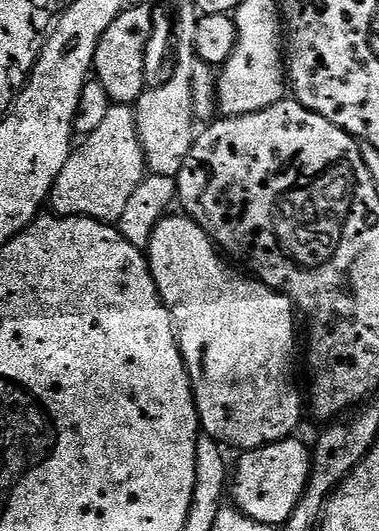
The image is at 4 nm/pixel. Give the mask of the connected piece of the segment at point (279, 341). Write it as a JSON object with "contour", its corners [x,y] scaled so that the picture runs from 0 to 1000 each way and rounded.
{"contour":[[[435,405],[406,427],[401,448],[385,467],[385,482],[391,499],[401,507],[401,524],[409,525],[412,539],[422,550],[422,561],[427,561],[435,578],[443,580],[454,595],[454,612],[464,620],[464,644],[475,655],[485,689],[496,693],[496,712],[507,718],[507,734],[517,746],[517,772],[528,783],[530,810],[546,821],[562,823],[562,827],[588,834],[594,840],[615,838],[623,849],[678,846],[726,831],[763,829],[778,817],[770,814],[789,804],[792,791],[802,785],[802,763],[807,770],[805,750],[802,755],[792,750],[792,740],[781,734],[778,721],[770,719],[770,670],[781,665],[781,605],[786,606],[786,589],[773,576],[770,565],[755,554],[702,540],[689,529],[678,529],[662,518],[646,518],[641,512],[636,512],[639,516],[620,514],[609,507],[615,501],[594,490],[580,471],[549,448],[544,435],[533,435],[533,427],[522,427],[522,420],[512,420],[507,411],[493,405],[454,407]]]}

